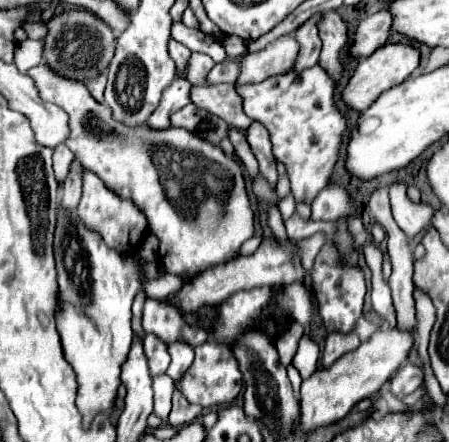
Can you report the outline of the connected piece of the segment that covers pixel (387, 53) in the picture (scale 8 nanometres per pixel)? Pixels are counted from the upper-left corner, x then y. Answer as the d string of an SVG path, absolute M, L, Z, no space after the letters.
M385 44L383 48L375 50L371 56L363 58L355 70L355 74L351 76L351 80L347 82L345 90L343 90L343 100L353 108L353 110L367 110L367 106L371 106L385 90L401 84L403 80L407 80L417 68L419 68L419 60L421 60L421 52L417 48L413 48L411 44Z

